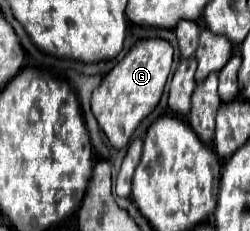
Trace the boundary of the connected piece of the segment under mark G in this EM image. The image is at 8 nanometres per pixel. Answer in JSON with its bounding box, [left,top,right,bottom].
[92,38,174,150]

